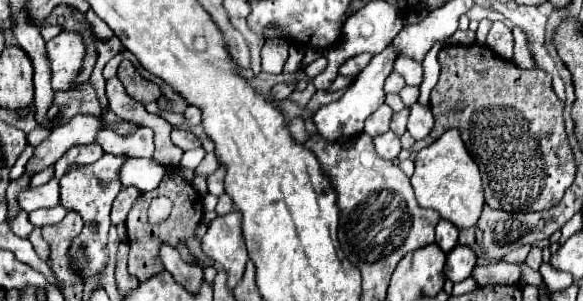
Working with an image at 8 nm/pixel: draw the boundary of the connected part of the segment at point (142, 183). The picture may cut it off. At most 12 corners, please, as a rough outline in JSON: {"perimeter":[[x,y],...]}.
{"perimeter":[[131,158],[123,164],[123,186],[155,190],[167,172],[179,172],[187,182],[193,170],[161,166],[153,158]]}

